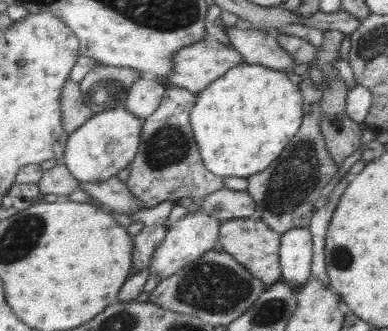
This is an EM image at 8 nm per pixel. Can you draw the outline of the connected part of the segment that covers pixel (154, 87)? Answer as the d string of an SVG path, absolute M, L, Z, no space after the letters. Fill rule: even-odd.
M146 76L141 77L131 86L123 107L137 118L144 120L157 110L167 87L161 80Z

